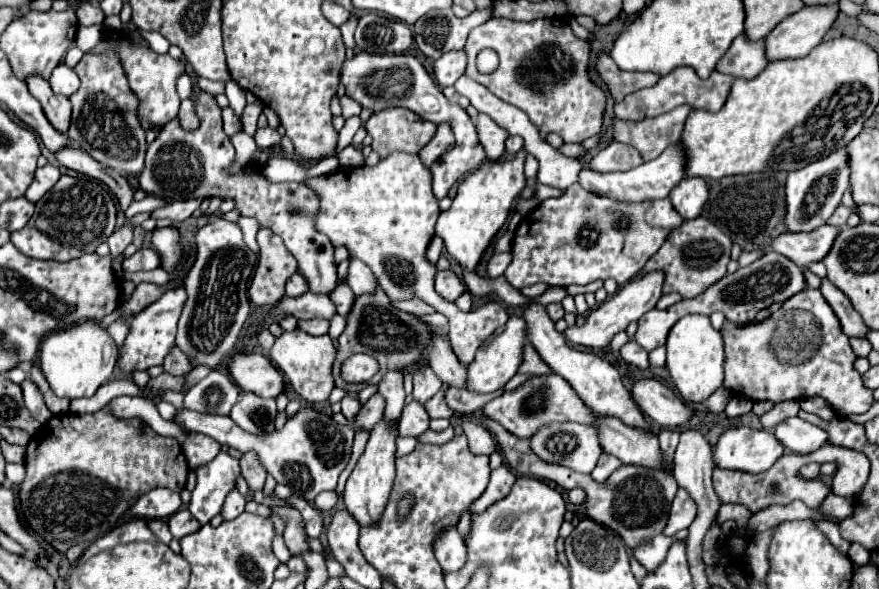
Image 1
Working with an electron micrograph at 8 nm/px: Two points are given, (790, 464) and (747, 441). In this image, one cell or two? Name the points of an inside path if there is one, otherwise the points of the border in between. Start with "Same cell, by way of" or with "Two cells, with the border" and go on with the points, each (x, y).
Two cells, with the border (714, 468), (726, 469), (730, 470), (730, 472), (764, 473), (773, 466), (773, 463), (779, 457), (784, 456), (785, 451)

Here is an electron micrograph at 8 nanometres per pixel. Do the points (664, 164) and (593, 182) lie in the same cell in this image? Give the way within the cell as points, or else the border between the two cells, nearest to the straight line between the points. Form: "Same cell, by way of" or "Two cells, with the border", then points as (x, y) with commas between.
Same cell, by way of (651, 169)

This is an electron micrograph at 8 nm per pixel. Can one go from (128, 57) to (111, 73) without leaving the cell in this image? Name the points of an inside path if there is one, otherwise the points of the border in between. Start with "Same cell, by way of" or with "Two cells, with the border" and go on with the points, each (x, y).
Two cells, with the border (90, 52), (94, 54), (103, 54), (108, 52), (108, 50), (115, 52), (127, 76), (129, 87), (133, 91), (134, 96), (137, 96), (138, 103)

